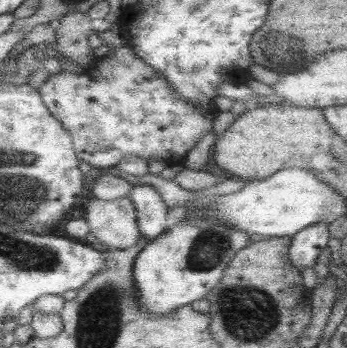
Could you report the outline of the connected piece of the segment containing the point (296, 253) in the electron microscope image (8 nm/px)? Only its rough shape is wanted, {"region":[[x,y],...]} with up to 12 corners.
{"region":[[328,222],[290,237],[289,260],[298,271],[314,267],[328,248]]}

